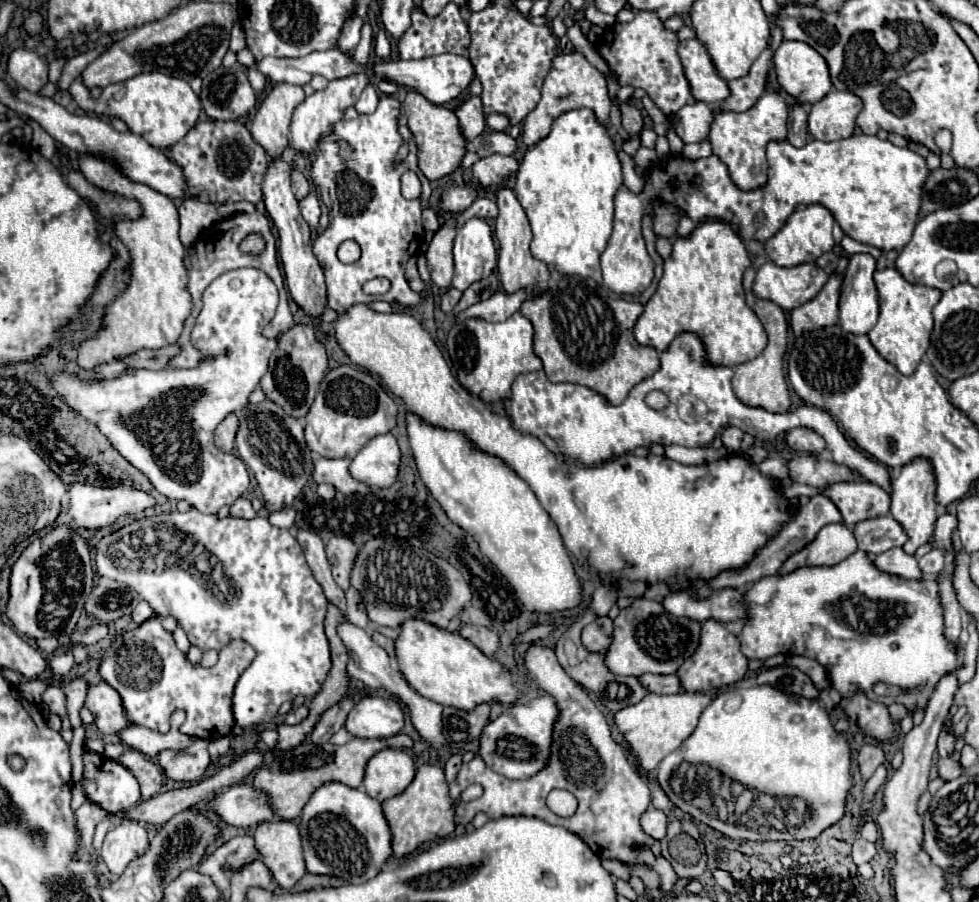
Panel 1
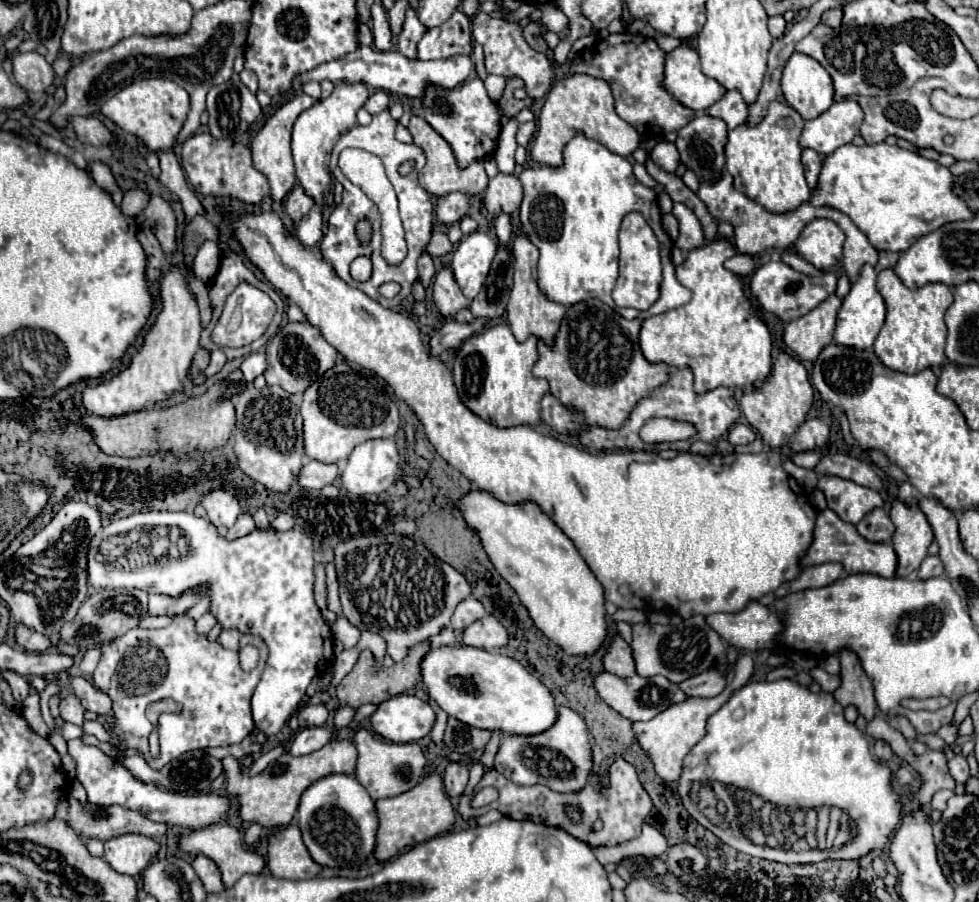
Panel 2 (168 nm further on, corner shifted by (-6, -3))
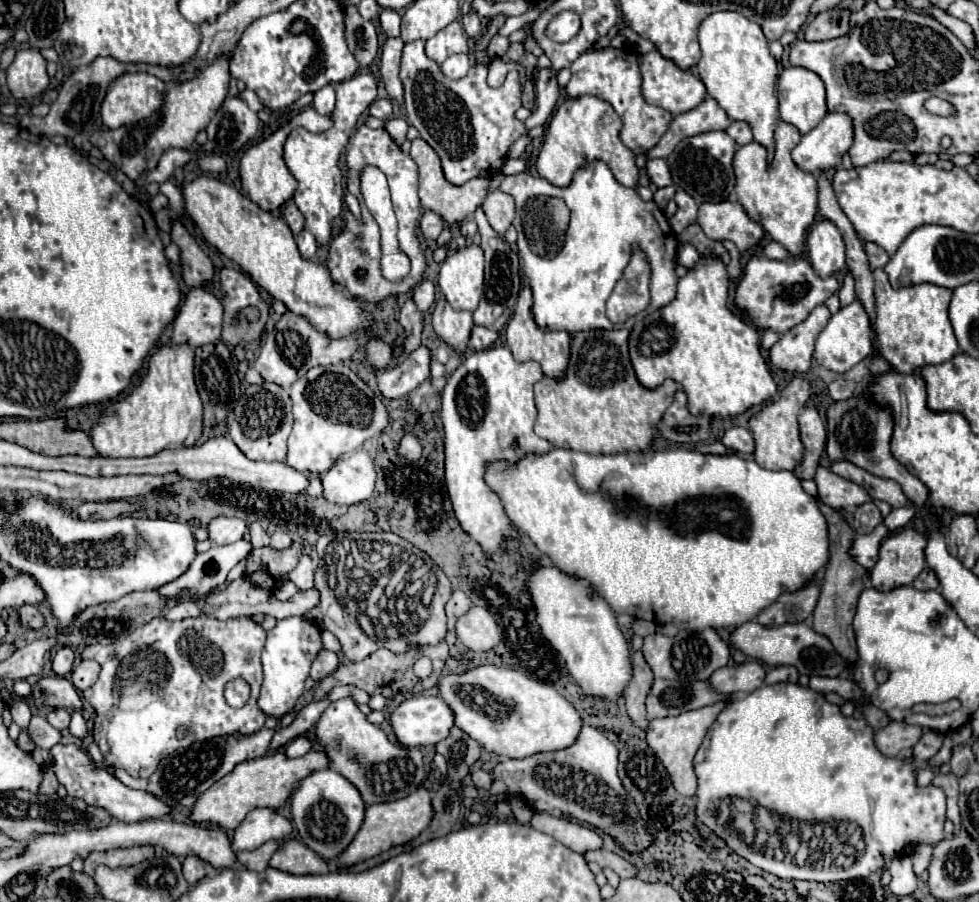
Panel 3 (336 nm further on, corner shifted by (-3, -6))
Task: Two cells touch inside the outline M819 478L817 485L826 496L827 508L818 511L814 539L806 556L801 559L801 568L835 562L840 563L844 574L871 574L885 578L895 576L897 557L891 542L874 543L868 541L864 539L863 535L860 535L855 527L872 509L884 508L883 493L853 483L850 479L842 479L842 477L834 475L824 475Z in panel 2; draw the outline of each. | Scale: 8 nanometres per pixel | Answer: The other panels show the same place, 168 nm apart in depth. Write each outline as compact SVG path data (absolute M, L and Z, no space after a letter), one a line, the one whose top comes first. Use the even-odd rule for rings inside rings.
M834 475L819 478L817 485L826 496L827 508L836 512L845 523L855 526L872 509L884 508L884 495L879 491Z
M826 508L818 511L814 539L806 556L801 559L801 568L828 562L840 563L844 574L871 574L891 578L896 573L897 557L891 542L874 543L864 539L853 523L845 523L836 512Z

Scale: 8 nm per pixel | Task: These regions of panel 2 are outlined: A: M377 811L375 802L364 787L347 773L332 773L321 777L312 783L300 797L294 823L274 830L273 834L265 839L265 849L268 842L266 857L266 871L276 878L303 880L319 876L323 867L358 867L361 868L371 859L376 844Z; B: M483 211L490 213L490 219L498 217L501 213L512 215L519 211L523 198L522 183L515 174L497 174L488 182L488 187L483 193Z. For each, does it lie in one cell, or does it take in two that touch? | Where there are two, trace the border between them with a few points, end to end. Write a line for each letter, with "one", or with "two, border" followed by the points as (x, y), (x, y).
A: two, border (295, 821), (307, 851), (322, 867)
B: one

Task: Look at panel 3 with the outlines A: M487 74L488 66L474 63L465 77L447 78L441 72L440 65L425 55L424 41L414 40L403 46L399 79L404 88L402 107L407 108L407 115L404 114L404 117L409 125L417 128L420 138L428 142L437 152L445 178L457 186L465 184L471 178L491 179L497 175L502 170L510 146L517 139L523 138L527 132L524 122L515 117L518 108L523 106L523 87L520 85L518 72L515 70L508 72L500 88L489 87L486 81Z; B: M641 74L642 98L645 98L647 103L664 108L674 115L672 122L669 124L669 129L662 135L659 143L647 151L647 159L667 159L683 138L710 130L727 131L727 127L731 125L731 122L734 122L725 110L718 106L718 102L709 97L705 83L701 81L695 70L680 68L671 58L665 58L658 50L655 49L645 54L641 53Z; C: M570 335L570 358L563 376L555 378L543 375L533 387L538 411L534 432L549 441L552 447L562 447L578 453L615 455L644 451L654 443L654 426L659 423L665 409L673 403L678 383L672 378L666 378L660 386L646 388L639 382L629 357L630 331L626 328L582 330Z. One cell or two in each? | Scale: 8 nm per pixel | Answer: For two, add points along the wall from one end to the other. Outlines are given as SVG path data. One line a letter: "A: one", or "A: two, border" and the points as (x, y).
A: one
B: two, border (708, 97), (705, 97), (695, 107), (674, 115)
C: one

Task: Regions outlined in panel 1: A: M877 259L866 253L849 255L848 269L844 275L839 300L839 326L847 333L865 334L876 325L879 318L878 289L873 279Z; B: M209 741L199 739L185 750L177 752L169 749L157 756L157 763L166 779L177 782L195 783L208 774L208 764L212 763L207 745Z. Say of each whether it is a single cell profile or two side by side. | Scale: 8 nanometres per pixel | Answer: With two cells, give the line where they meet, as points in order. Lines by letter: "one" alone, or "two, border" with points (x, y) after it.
A: one
B: one

